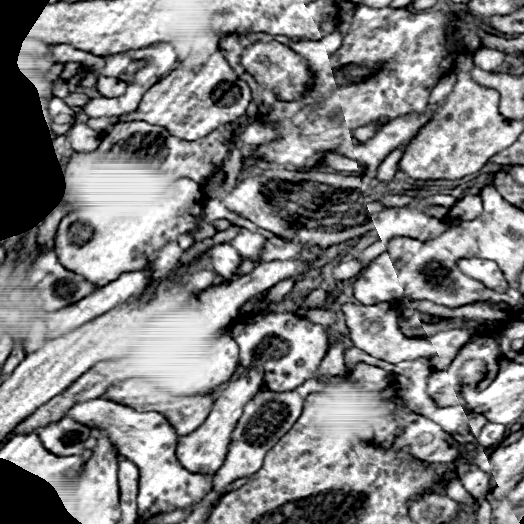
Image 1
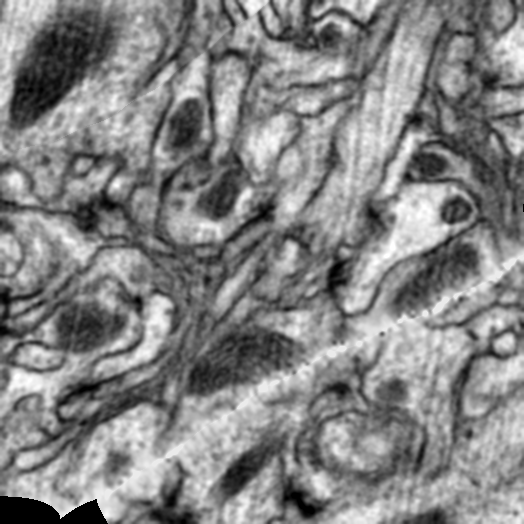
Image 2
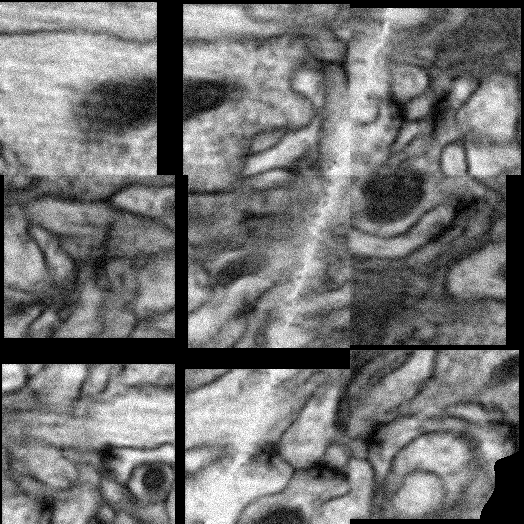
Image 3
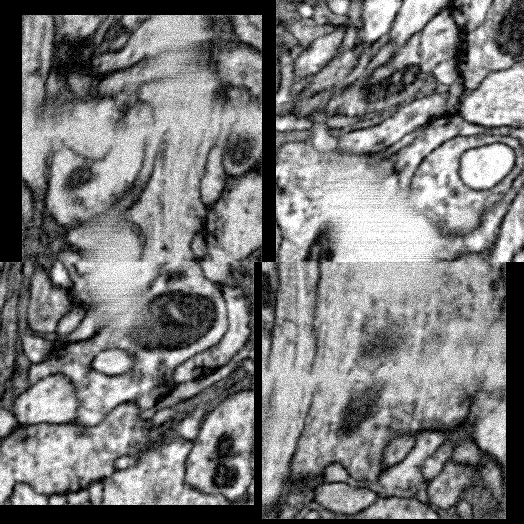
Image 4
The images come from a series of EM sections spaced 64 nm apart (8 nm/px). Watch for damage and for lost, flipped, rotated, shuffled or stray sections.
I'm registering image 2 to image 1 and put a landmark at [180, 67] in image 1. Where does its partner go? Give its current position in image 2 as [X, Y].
[451, 396]

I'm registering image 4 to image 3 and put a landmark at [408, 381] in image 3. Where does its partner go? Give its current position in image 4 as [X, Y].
[384, 134]

